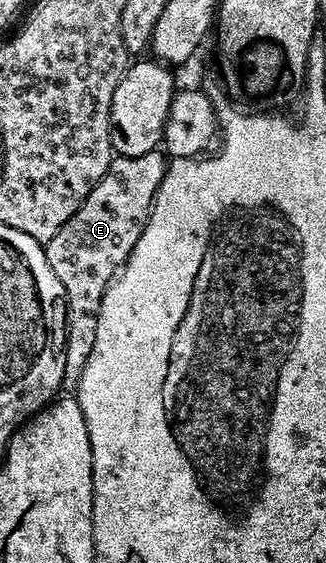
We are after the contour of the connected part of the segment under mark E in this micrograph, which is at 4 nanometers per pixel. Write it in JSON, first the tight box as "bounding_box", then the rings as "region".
{"bounding_box":[45,149,168,391],"region":[[[161,149],[148,152],[136,160],[136,164],[114,164],[108,173],[92,188],[88,200],[80,204],[80,208],[67,222],[52,236],[52,240],[45,243],[46,259],[52,264],[52,272],[56,272],[56,280],[64,284],[66,293],[66,321],[68,333],[66,335],[66,362],[64,363],[64,376],[62,377],[62,390],[73,391],[82,379],[82,369],[92,352],[92,344],[96,336],[98,313],[104,292],[110,286],[119,269],[126,265],[130,253],[136,248],[140,236],[144,232],[146,222],[150,219],[150,210],[154,207],[154,197],[158,185],[166,174],[168,158]]]}

